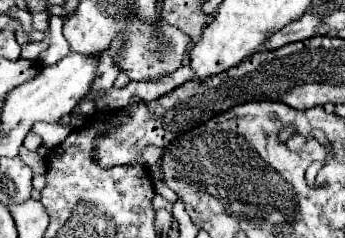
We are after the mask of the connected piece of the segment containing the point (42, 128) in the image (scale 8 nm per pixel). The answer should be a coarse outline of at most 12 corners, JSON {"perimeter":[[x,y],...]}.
{"perimeter":[[34,124],[30,132],[56,147],[72,132],[70,124]]}

